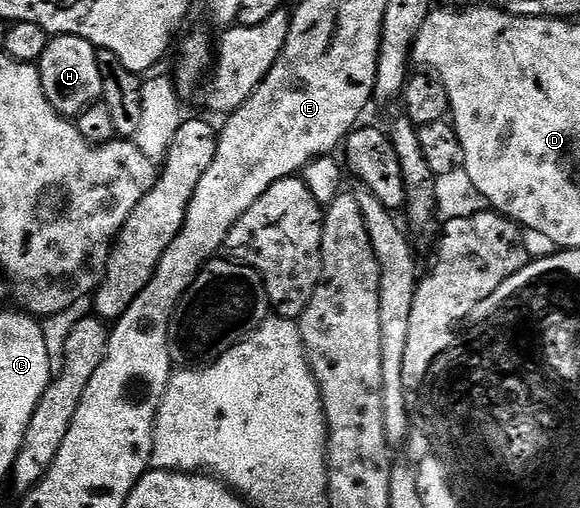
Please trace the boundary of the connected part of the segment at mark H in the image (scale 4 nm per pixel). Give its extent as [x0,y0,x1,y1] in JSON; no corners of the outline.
[37,36,103,116]

